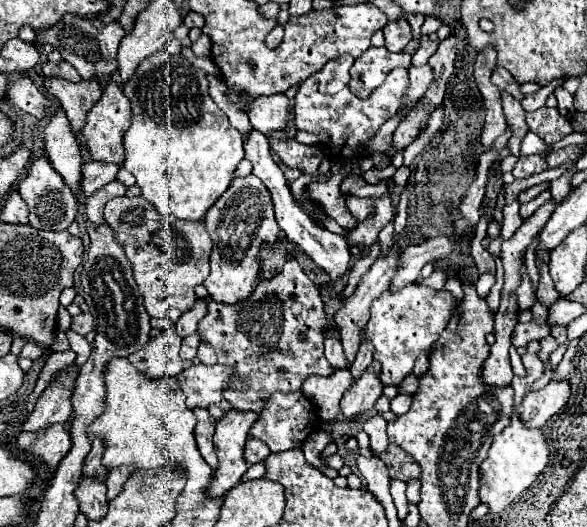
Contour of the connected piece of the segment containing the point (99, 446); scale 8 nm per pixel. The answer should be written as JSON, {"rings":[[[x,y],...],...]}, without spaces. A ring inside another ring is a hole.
{"rings":[[[94,436],[94,438],[92,438],[92,450],[90,450],[90,454],[86,456],[84,474],[88,474],[88,476],[98,476],[100,480],[104,480],[104,478],[106,478],[108,470],[104,470],[104,466],[102,466],[104,450],[106,450],[104,440],[102,440],[102,438],[98,438],[98,436]]]}

